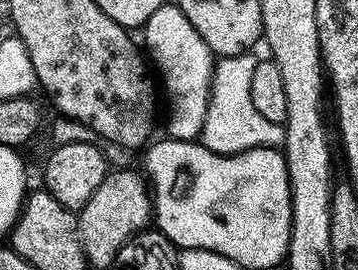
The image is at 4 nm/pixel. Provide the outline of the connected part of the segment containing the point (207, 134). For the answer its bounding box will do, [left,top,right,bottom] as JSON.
[200,53,286,155]

